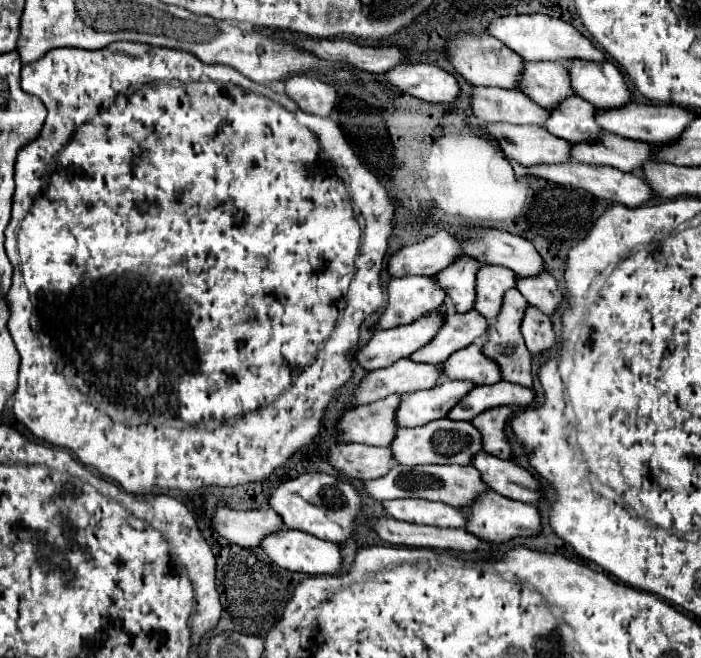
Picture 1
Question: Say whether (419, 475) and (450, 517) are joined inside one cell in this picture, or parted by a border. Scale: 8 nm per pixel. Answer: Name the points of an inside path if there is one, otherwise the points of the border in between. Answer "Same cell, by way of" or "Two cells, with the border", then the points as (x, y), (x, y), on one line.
Two cells, with the border (382, 502), (404, 498), (421, 498), (432, 502), (441, 502), (444, 504), (449, 504), (454, 508), (464, 510)

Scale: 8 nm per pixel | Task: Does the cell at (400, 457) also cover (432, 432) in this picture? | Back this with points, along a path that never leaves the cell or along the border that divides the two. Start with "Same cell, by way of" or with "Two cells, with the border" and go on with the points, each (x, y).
Same cell, by way of (416, 444)

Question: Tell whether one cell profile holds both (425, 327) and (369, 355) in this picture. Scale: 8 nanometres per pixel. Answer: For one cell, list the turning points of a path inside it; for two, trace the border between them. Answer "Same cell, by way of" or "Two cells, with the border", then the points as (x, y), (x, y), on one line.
Same cell, by way of (377, 349)

